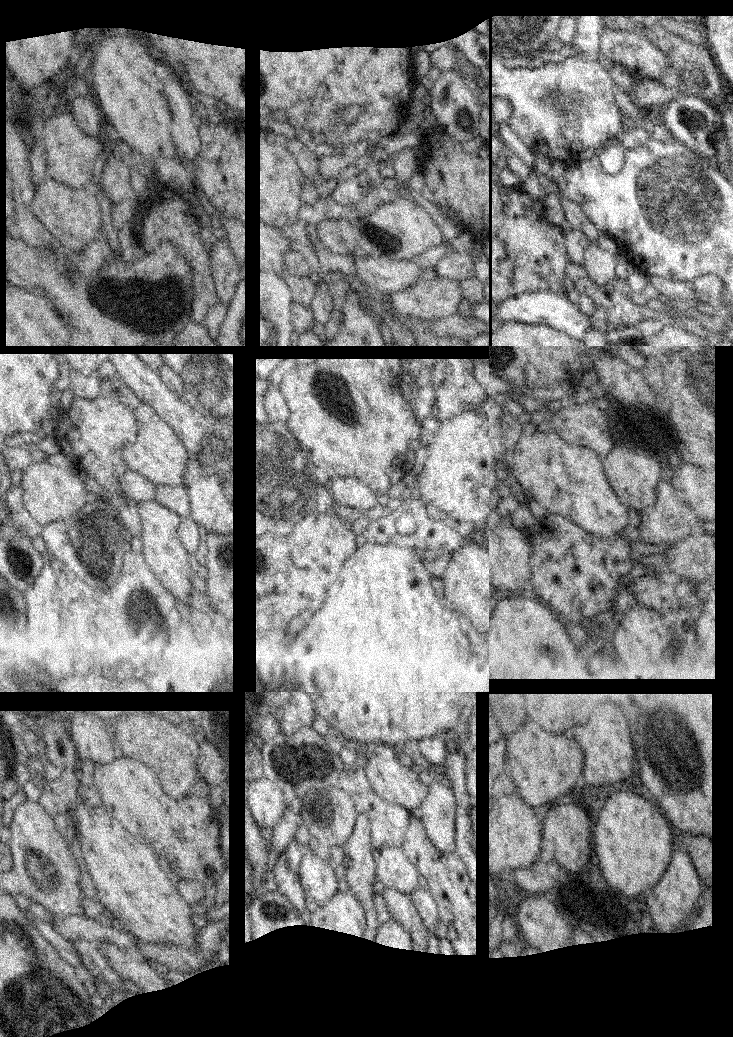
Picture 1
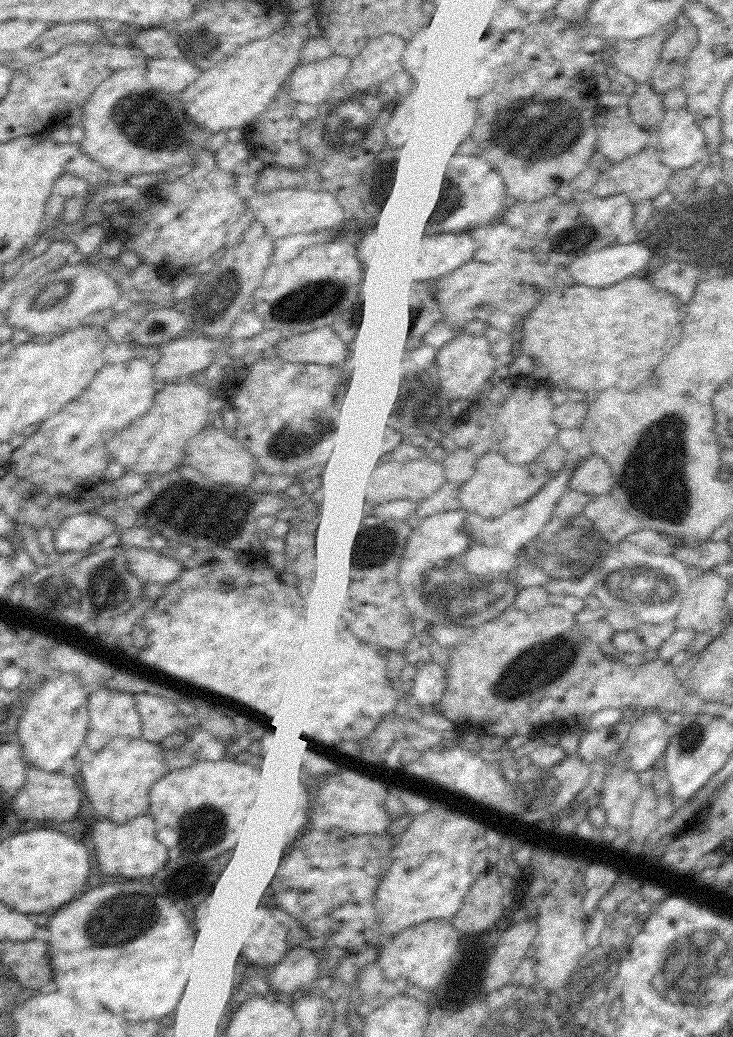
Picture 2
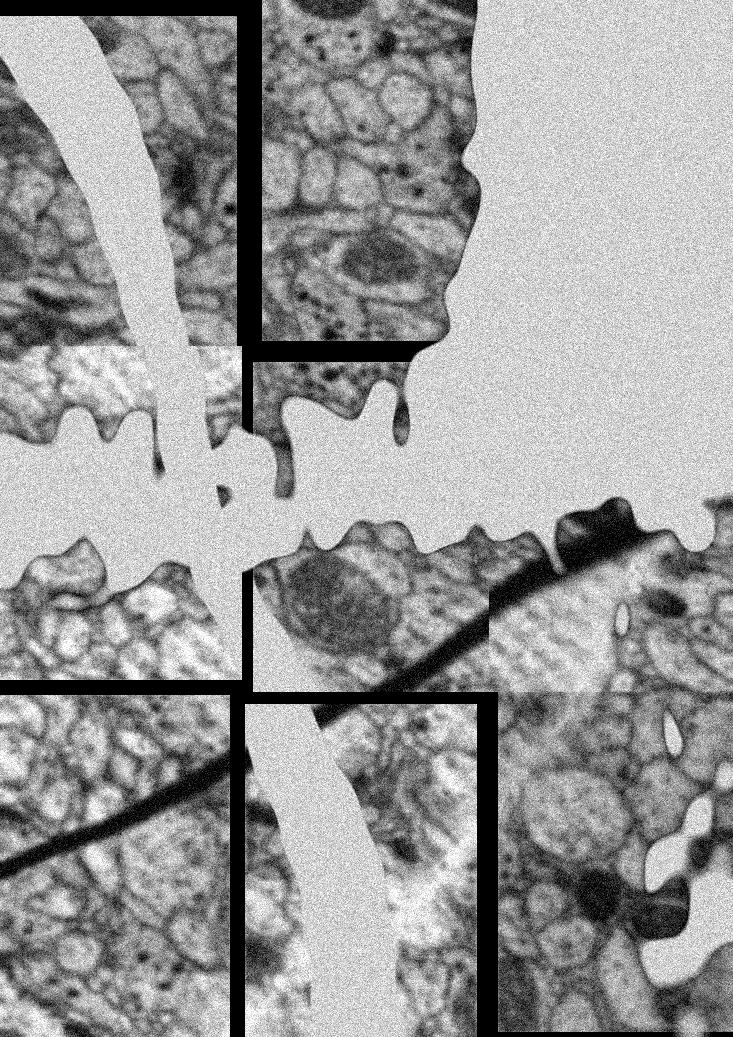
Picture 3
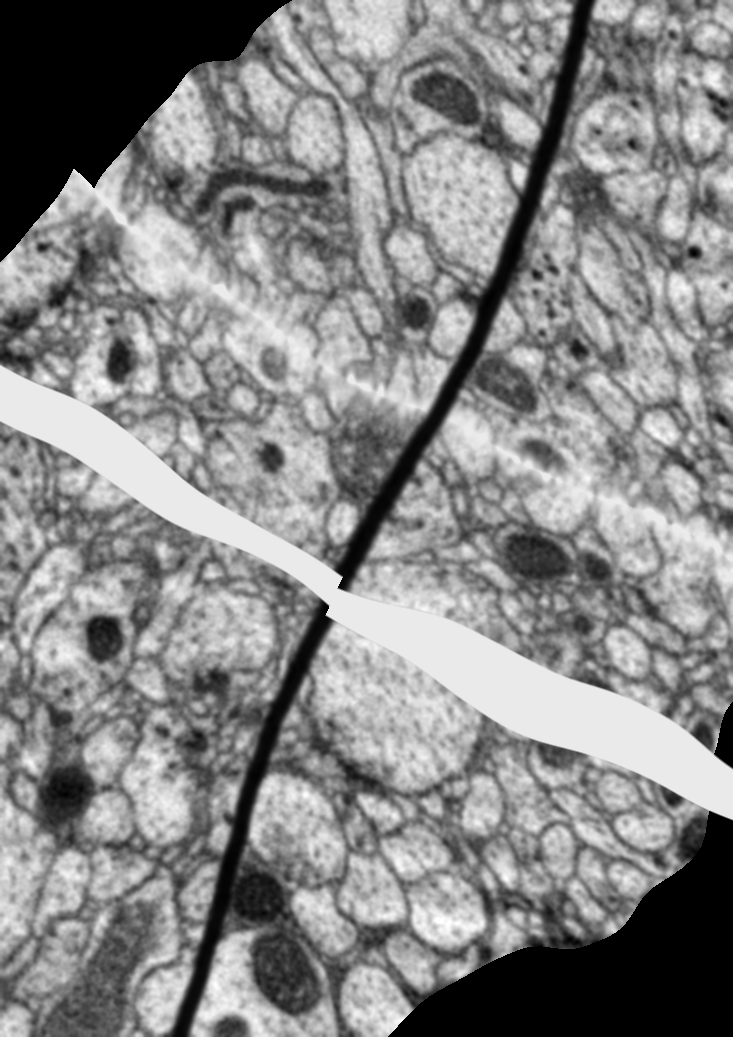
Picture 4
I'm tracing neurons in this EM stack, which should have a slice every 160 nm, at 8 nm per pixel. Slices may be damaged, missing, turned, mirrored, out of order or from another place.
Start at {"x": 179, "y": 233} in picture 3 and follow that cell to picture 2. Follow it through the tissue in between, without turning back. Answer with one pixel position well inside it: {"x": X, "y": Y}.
{"x": 642, "y": 176}

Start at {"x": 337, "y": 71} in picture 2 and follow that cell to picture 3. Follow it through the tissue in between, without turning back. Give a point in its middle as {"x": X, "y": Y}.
{"x": 406, "y": 100}

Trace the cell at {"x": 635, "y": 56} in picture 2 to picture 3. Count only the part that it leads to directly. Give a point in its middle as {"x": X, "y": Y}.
{"x": 144, "y": 114}

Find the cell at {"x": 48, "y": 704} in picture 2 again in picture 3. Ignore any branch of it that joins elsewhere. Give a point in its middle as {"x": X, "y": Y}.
{"x": 721, "y": 743}

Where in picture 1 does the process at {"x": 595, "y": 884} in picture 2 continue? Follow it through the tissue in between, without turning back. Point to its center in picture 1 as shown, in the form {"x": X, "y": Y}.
{"x": 543, "y": 306}

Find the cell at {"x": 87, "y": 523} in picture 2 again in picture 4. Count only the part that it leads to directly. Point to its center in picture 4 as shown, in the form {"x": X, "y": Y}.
{"x": 629, "y": 654}

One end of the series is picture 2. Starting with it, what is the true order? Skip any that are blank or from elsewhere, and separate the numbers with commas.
2, 1, 4, 3

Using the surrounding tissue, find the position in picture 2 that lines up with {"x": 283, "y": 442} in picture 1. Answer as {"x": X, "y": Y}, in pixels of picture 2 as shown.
{"x": 502, "y": 600}

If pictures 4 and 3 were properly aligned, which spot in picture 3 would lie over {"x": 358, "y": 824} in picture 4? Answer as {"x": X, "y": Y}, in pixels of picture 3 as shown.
{"x": 603, "y": 755}

